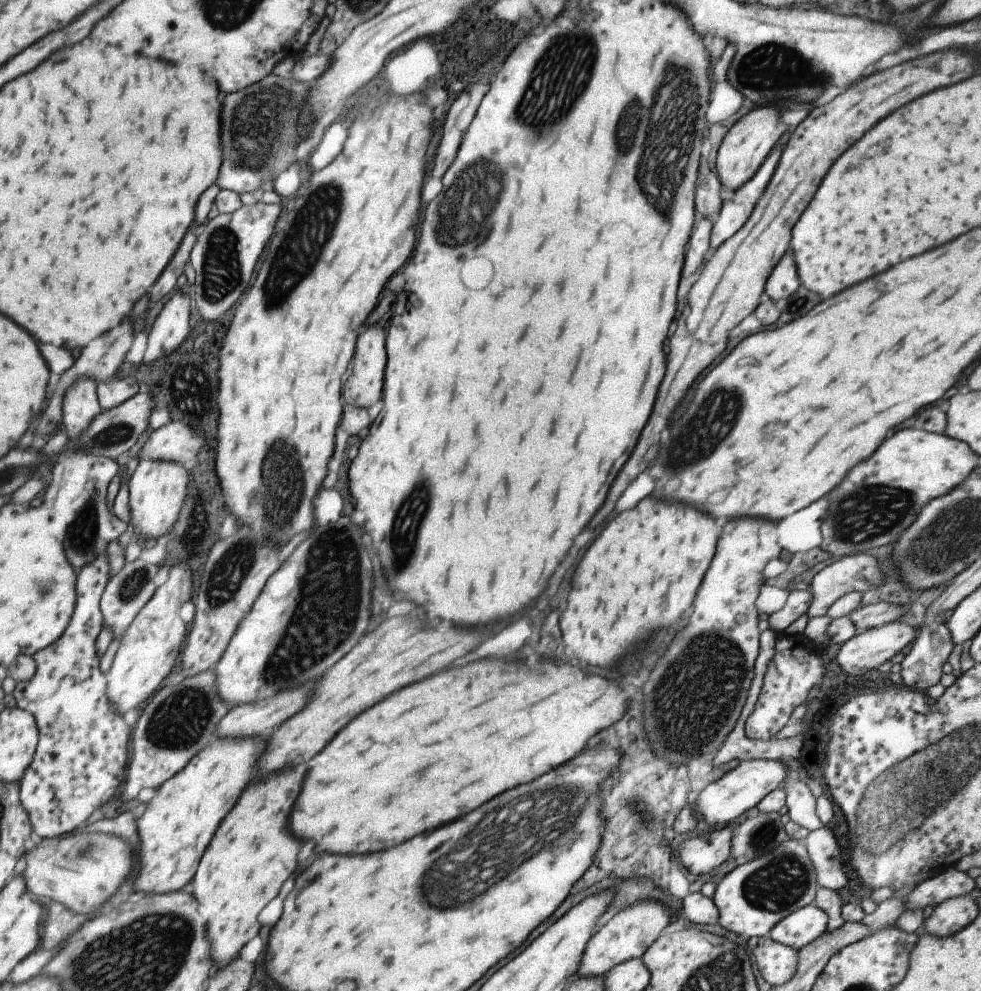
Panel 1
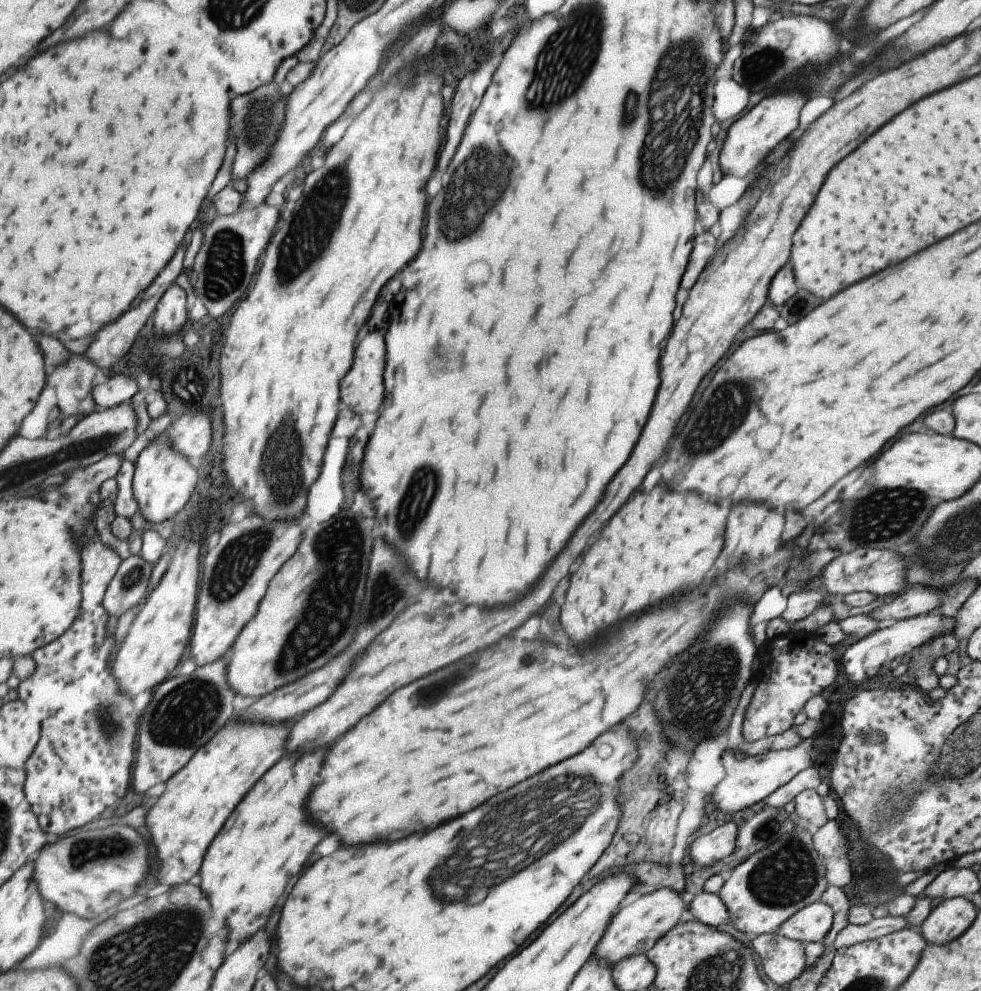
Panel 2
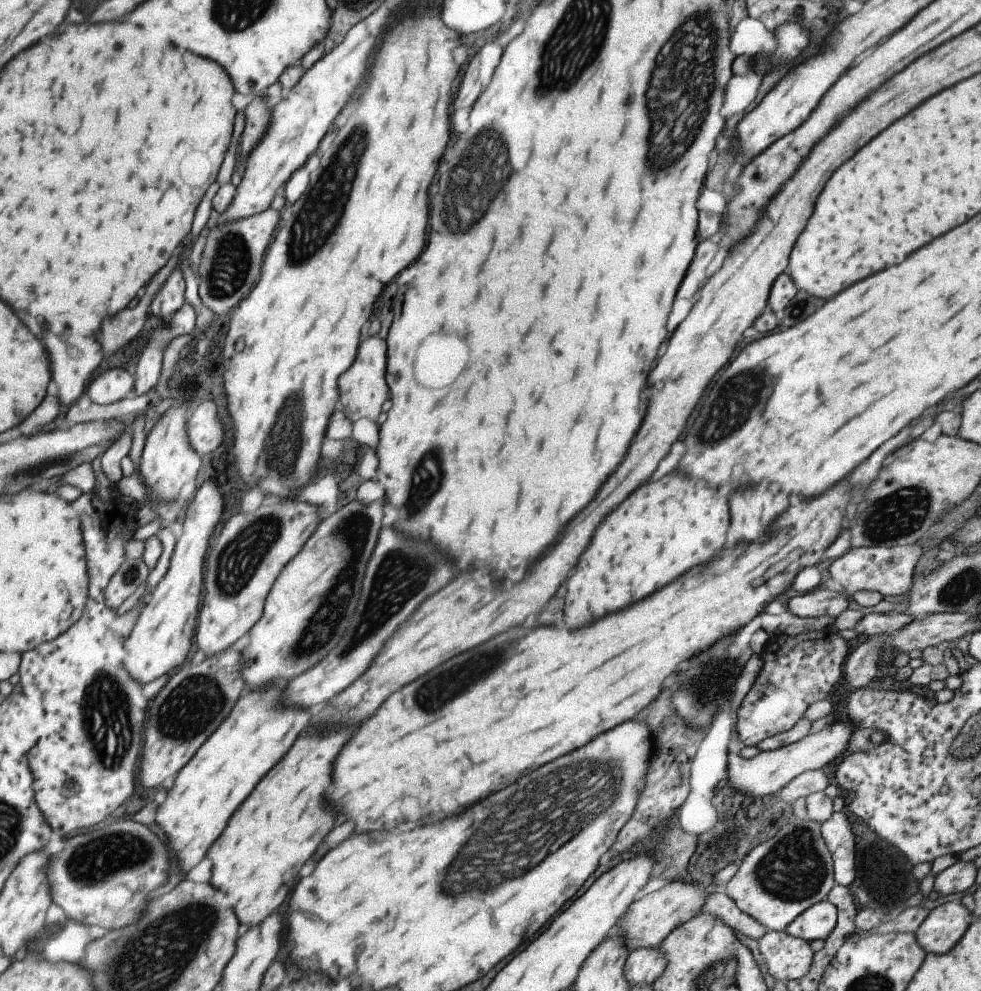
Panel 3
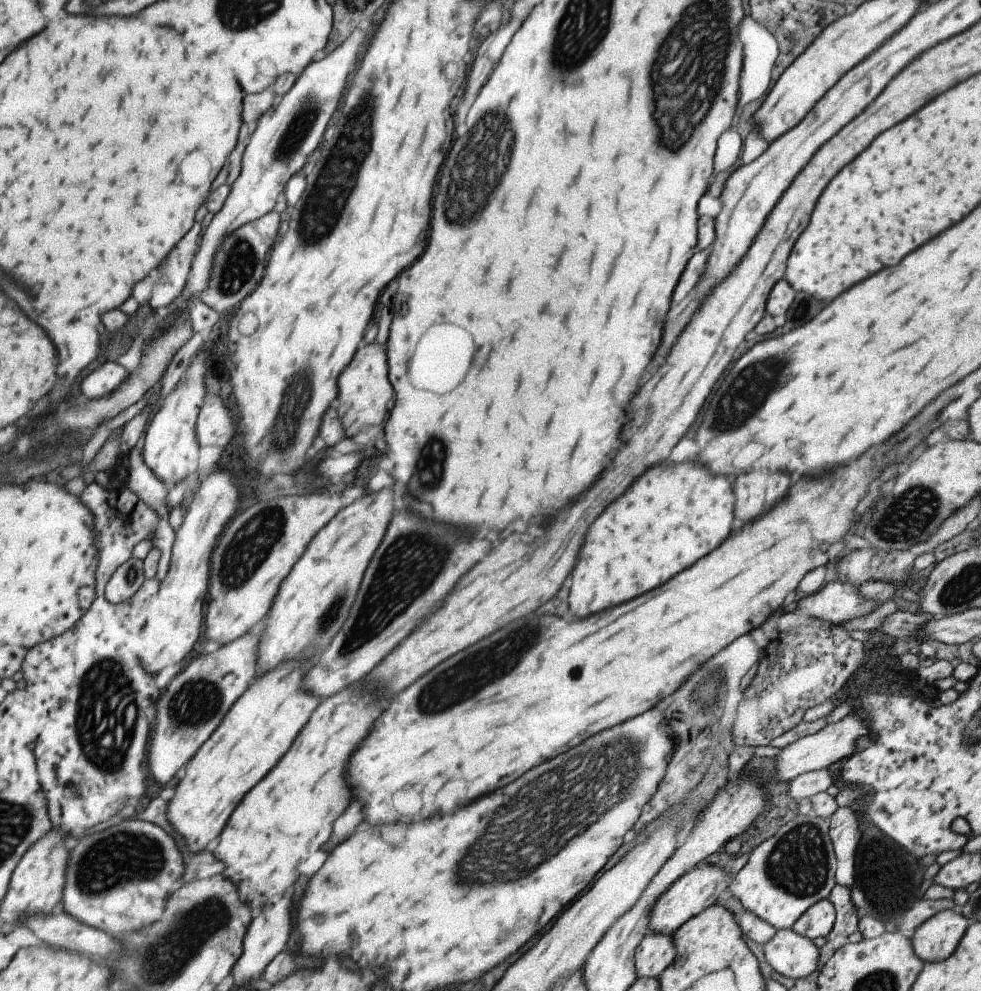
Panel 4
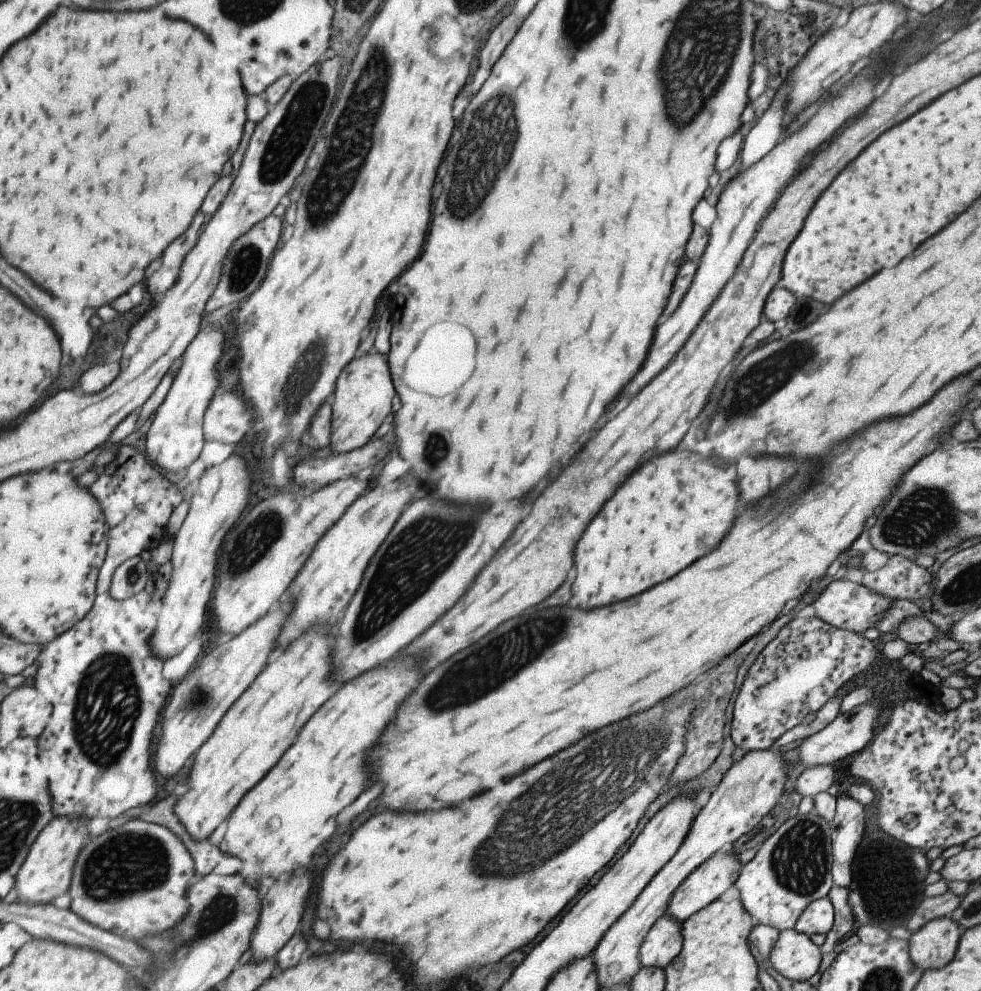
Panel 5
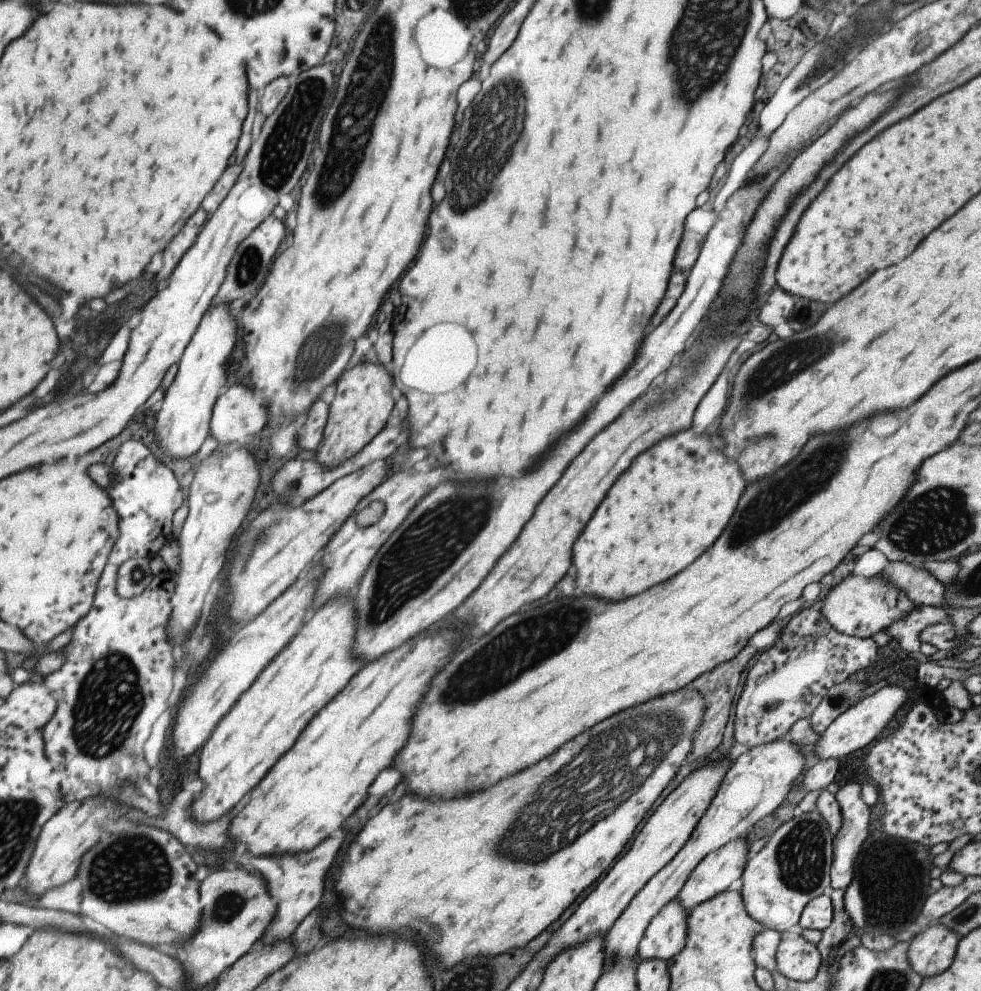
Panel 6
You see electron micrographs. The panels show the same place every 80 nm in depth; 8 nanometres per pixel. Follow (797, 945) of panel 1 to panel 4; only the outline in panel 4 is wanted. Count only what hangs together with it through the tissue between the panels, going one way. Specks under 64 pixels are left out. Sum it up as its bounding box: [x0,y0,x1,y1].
[791,899,835,940]

